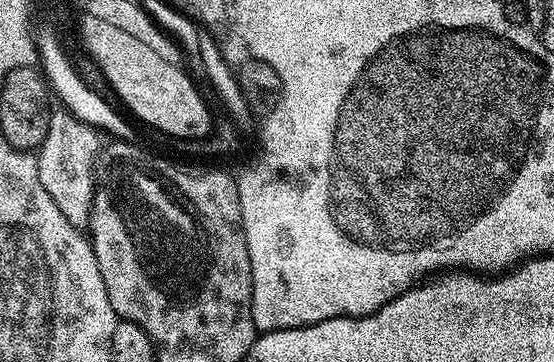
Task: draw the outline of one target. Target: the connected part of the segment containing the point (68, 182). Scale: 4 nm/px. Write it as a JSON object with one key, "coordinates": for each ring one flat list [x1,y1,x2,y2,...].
{"coordinates":[[55,110,49,118,49,130,45,134,43,144,37,150,41,184,45,186,45,190,49,190,53,202,57,202,57,206,76,226,86,225,91,218,97,157,100,155,99,136,100,133,96,129,79,120,73,113]]}

